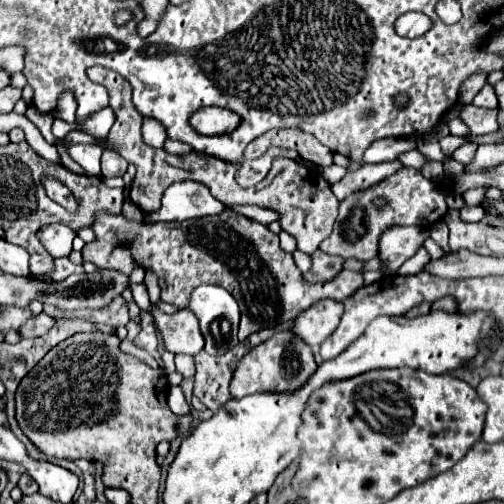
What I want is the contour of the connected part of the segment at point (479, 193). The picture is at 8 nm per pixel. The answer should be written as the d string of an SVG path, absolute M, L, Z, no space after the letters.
M480 186L480 188L474 188L466 191L463 194L463 199L468 206L480 205L484 199L484 195L488 190L488 186Z

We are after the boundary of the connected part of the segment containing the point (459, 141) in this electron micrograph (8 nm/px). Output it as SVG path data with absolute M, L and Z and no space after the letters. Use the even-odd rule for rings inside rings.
M448 134L448 136L442 136L442 138L440 138L442 152L444 152L444 154L448 154L448 156L452 156L452 152L454 152L456 148L460 148L462 144L466 144L466 142L470 142L470 140L468 140L468 138L458 138L458 136L452 136L452 134Z

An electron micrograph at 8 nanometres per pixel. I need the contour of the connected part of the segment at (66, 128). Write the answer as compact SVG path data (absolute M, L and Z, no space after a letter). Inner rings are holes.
M55 118L52 125L52 133L59 139L64 139L65 136L74 129L72 124L66 123L65 121Z

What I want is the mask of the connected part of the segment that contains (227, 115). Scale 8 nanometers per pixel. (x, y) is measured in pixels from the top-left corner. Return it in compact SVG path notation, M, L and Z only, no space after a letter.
M210 106L196 110L190 118L190 124L200 134L228 134L240 126L240 116L228 108Z

